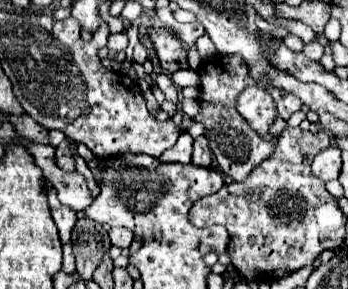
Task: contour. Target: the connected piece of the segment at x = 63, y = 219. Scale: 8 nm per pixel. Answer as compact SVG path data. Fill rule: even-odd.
M46 181L44 185L44 193L46 193L46 199L48 199L48 205L52 209L52 219L60 231L60 239L62 239L62 249L64 249L64 265L62 269L66 273L74 273L76 267L74 267L74 255L72 255L72 245L70 245L70 233L72 233L72 227L76 223L76 213L66 209L64 205L58 203L56 199L56 193L54 193L54 187Z

